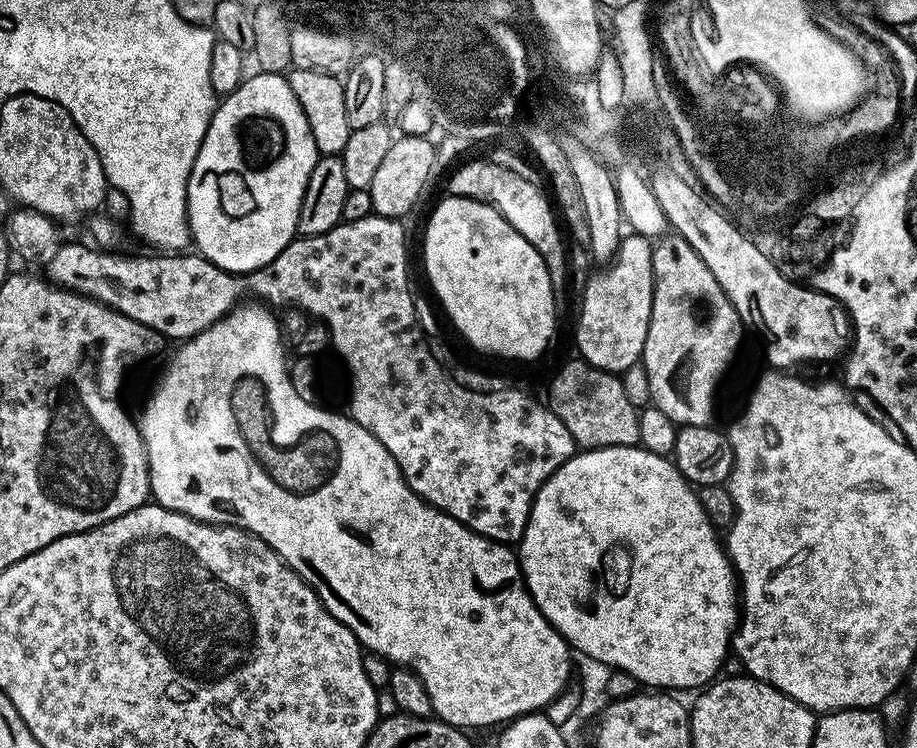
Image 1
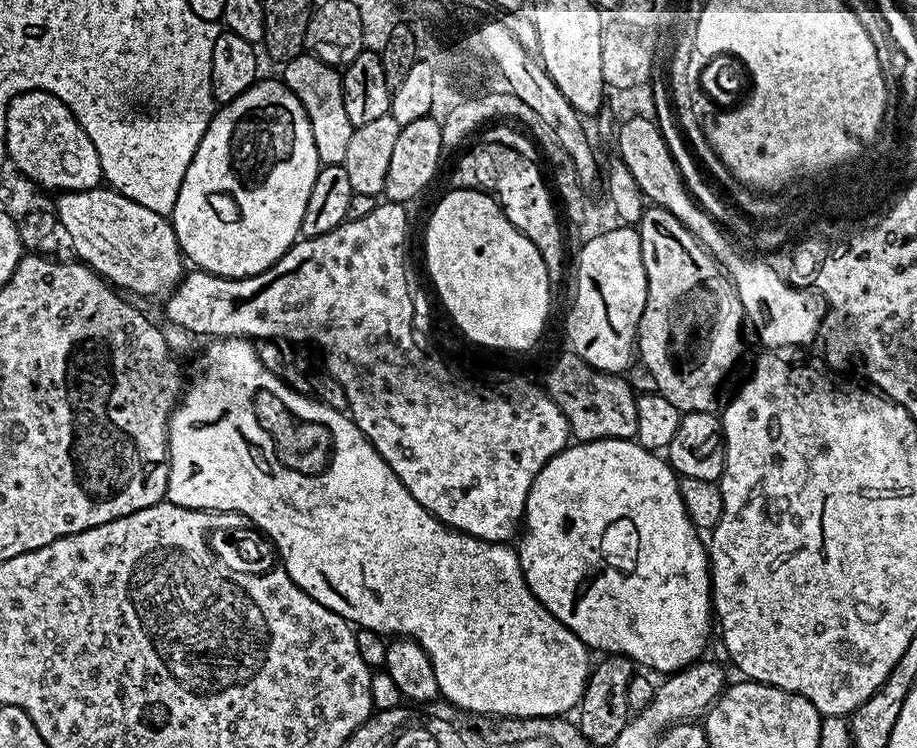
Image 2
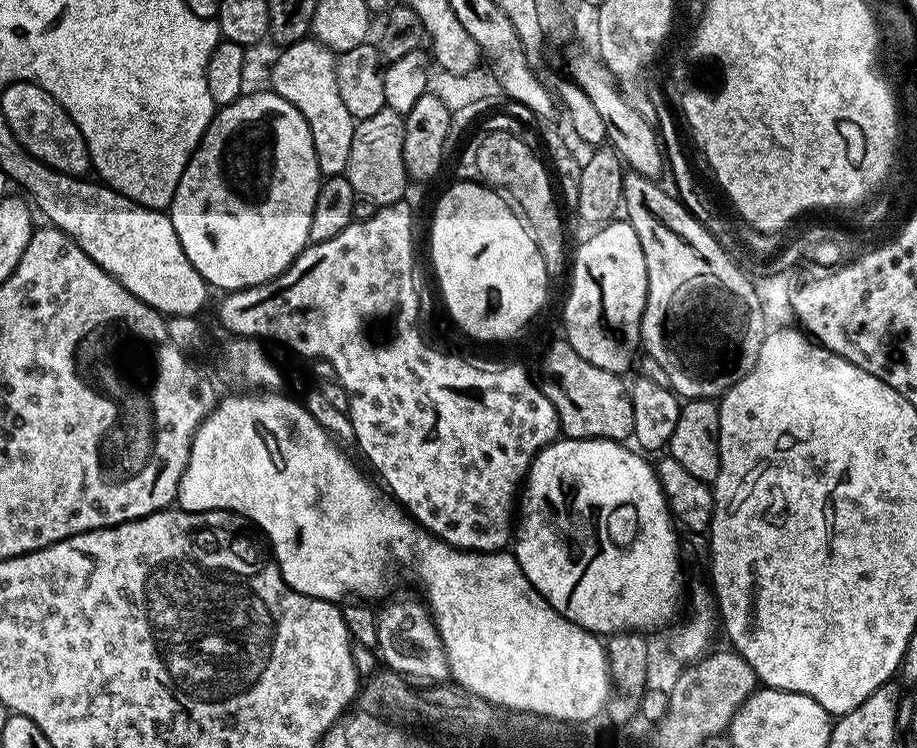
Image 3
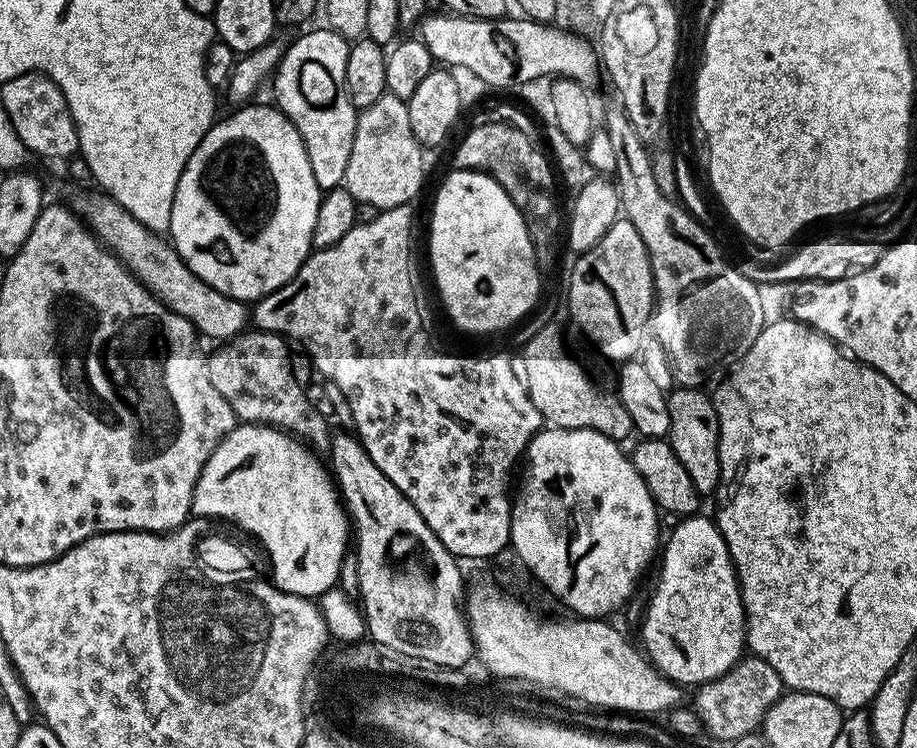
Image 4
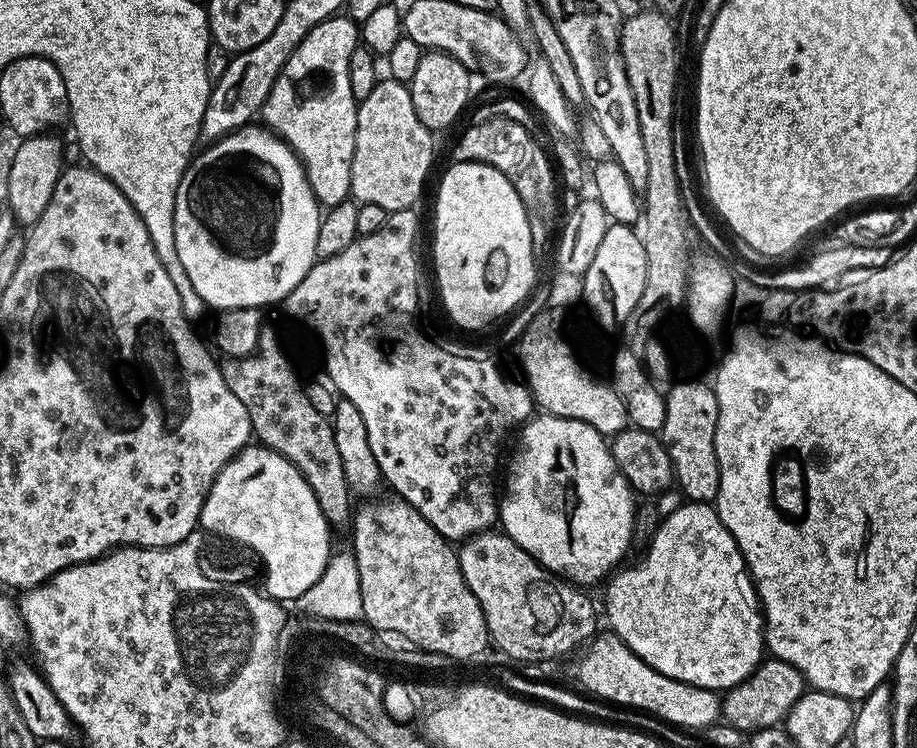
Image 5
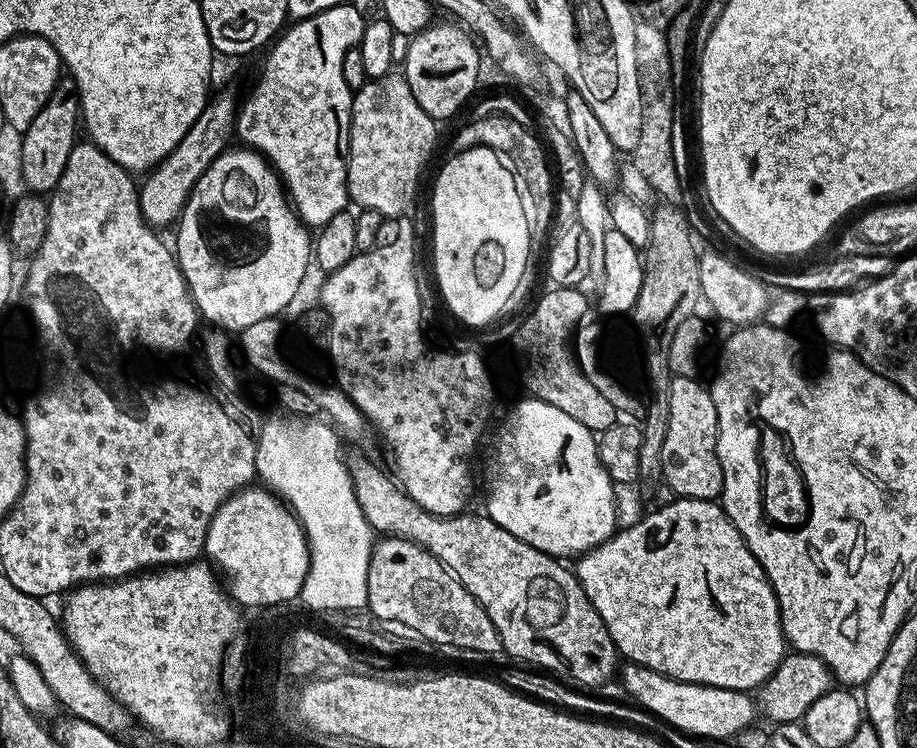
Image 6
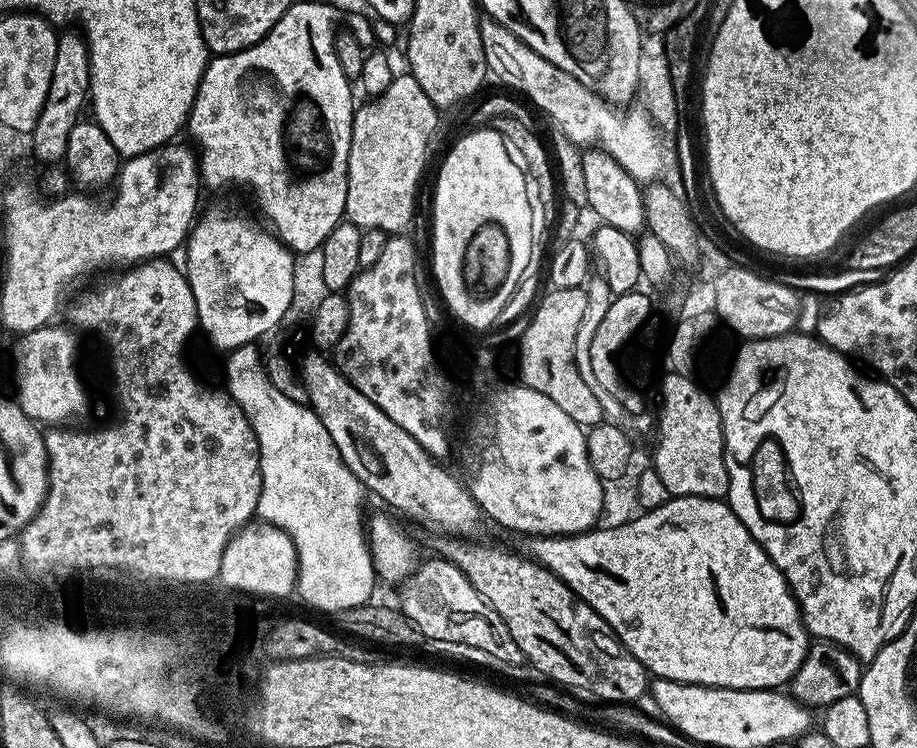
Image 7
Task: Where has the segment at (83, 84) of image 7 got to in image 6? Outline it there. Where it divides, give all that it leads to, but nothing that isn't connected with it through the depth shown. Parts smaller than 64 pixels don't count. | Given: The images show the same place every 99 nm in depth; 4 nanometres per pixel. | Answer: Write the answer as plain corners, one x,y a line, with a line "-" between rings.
62,78
56,83
56,88
50,94
46,106
38,110
34,122
30,122
30,126
23,132
22,178
29,193
48,194
58,186
71,148
77,144
76,128
78,132
81,120
76,84
70,78

